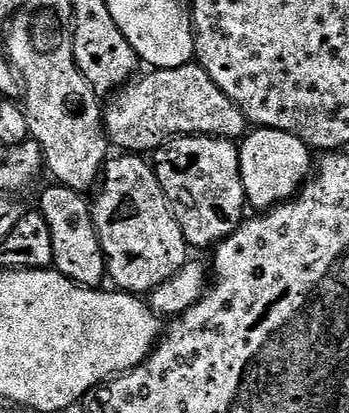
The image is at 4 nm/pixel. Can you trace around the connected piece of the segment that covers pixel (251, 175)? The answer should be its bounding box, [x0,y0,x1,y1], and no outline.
[238,128,316,211]

